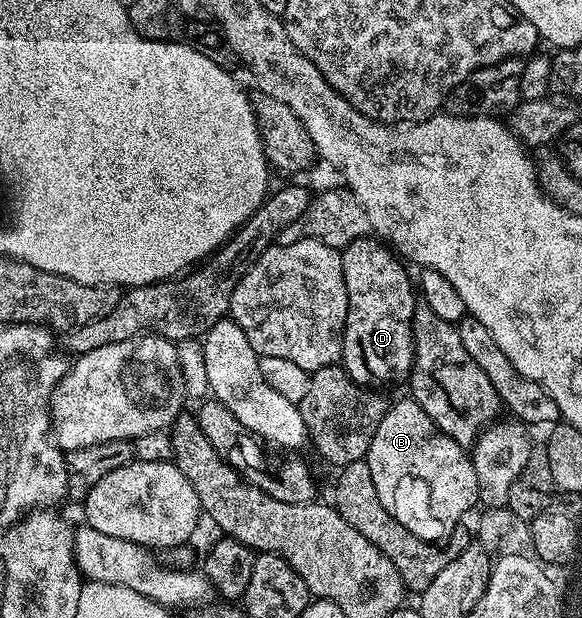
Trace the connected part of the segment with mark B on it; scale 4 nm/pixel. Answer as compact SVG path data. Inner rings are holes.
M412 398L399 400L388 407L381 418L381 426L377 426L377 434L373 434L373 442L369 442L365 459L369 474L373 474L373 486L377 486L377 498L381 498L381 506L385 506L385 510L389 510L389 514L393 514L393 518L405 526L405 530L417 534L417 538L422 540L446 541L452 530L460 527L462 520L459 519L471 507L479 504L477 470L468 449L443 433Z

